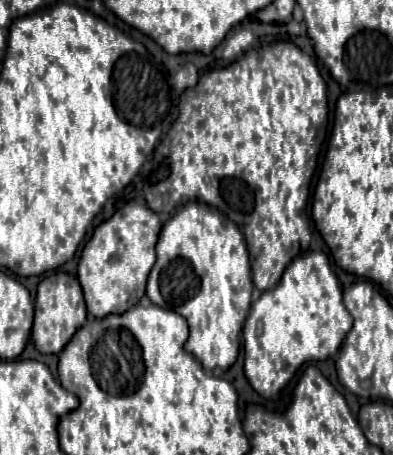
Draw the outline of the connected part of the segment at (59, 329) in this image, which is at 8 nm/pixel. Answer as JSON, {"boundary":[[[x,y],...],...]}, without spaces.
{"boundary":[[[56,272],[46,276],[36,290],[36,304],[34,304],[34,324],[32,324],[32,342],[36,350],[44,354],[60,354],[66,346],[68,338],[86,322],[86,304],[78,284],[78,278],[66,272]]]}

